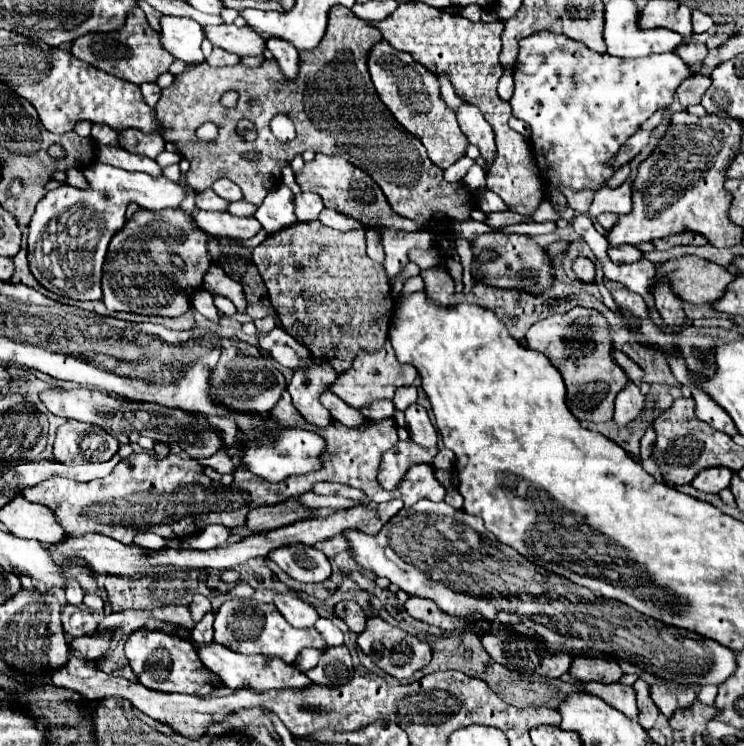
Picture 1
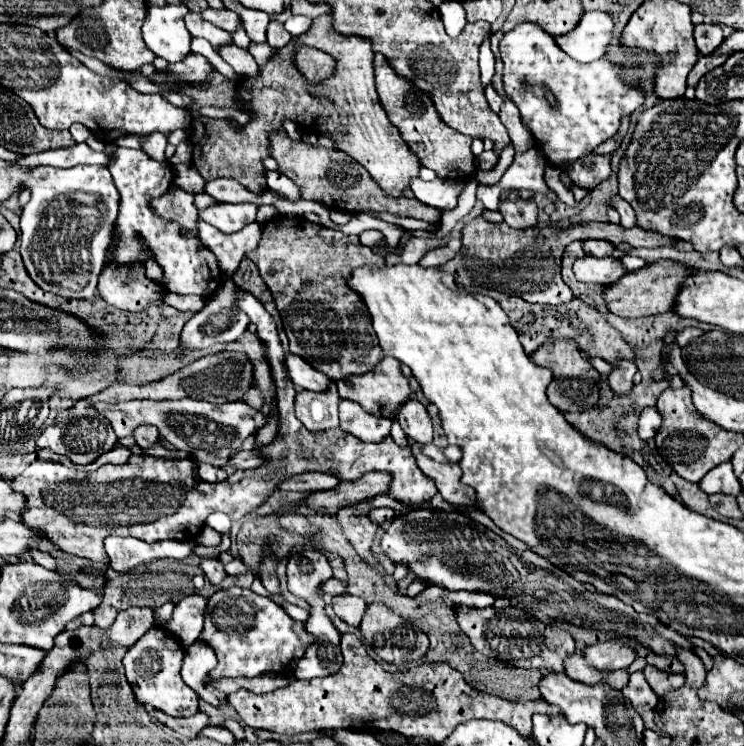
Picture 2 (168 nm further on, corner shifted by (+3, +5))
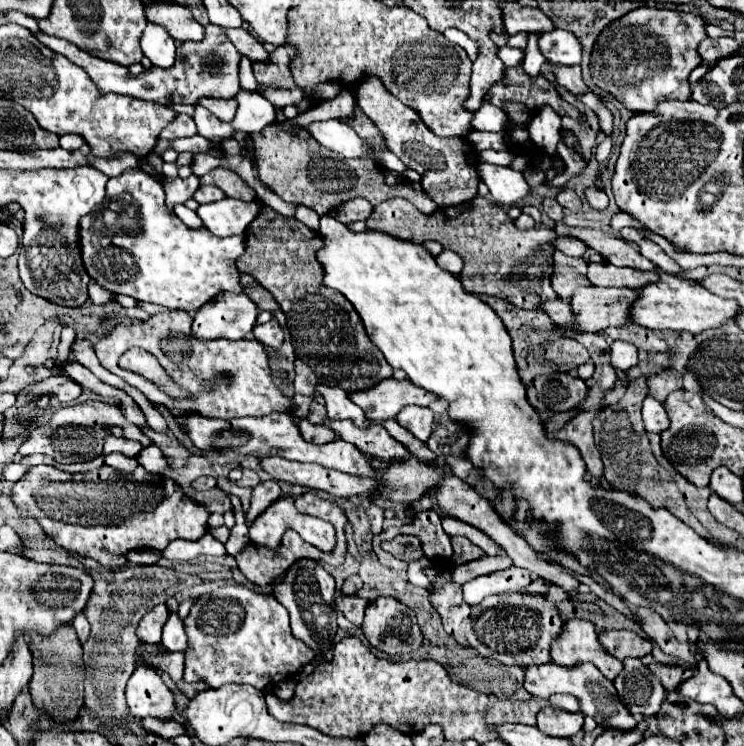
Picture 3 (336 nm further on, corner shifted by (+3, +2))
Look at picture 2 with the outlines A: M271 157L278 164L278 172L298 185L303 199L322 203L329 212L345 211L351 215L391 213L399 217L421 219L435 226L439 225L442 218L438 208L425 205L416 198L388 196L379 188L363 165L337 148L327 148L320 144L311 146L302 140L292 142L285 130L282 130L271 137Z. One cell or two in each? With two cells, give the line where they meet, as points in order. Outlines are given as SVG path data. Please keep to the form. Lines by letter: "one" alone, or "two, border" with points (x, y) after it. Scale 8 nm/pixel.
A: one

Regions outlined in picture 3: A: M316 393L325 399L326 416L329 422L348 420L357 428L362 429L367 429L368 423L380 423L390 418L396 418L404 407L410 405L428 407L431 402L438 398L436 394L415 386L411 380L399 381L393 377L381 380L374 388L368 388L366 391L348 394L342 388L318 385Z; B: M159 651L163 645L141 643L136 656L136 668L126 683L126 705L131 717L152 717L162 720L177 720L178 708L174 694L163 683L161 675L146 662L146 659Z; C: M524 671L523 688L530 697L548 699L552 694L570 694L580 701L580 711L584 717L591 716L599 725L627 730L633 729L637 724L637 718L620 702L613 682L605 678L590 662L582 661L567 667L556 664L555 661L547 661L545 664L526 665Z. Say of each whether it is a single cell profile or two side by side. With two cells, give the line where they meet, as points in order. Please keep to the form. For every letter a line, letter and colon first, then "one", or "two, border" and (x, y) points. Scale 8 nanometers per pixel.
A: two, border (349, 394), (350, 399), (370, 422)
B: one
C: one

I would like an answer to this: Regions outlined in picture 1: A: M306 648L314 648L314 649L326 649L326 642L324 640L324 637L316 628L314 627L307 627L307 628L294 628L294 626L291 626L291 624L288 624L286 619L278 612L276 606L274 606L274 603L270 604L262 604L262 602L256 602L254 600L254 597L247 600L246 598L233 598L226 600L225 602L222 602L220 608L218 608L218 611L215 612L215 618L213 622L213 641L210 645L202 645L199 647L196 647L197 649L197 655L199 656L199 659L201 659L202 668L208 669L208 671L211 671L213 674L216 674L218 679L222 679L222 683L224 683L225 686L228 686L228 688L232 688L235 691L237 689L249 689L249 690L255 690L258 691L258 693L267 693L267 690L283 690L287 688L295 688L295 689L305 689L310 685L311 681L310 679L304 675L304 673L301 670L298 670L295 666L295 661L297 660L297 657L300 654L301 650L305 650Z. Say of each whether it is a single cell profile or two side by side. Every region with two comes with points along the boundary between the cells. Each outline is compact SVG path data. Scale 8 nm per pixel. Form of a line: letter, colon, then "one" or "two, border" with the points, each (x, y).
A: two, border (213, 641), (240, 653), (261, 654), (266, 659), (277, 657), (281, 661), (294, 665)

